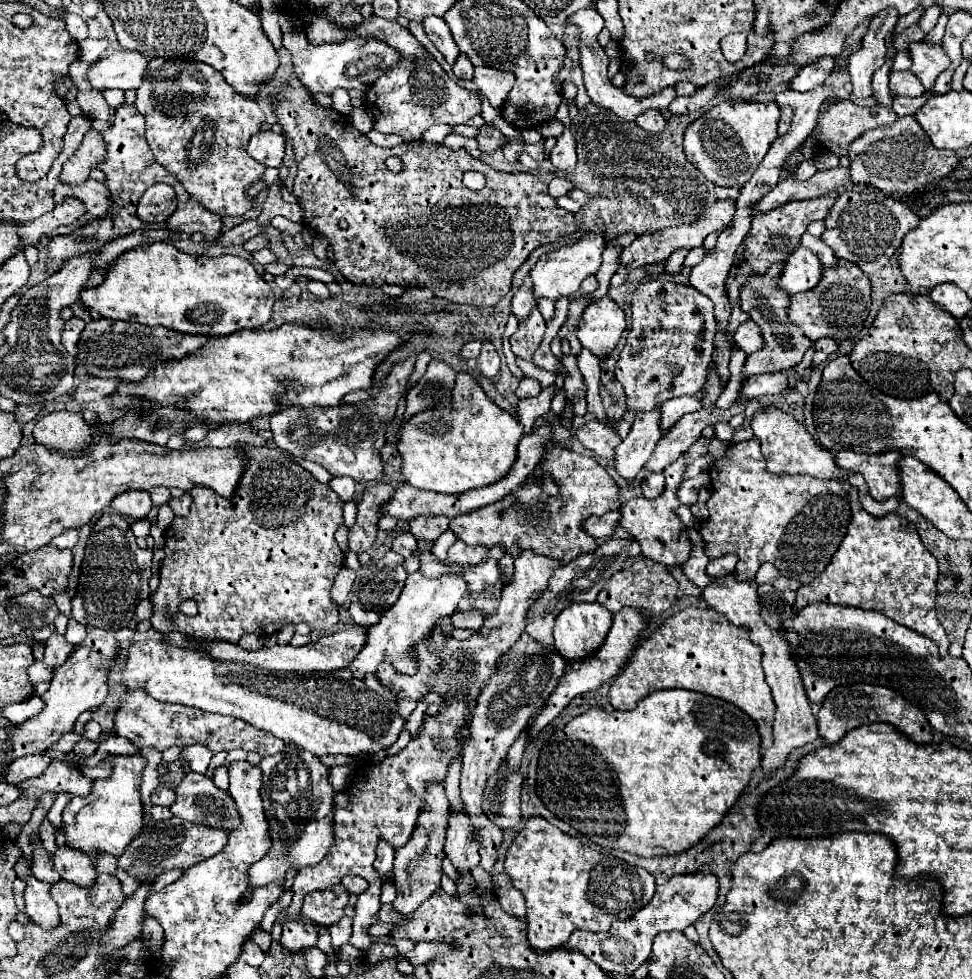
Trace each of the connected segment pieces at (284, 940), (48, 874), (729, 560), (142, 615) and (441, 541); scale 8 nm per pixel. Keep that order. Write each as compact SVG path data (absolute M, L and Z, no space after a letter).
M290 920L290 922L284 924L284 932L282 932L280 944L286 950L294 952L294 950L316 946L316 938L318 938L318 932L314 930L314 926L310 922Z
M32 834L30 836L30 848L32 848L32 874L42 880L42 882L56 882L60 880L60 874L56 872L54 868L54 862L52 862L52 856L44 850L42 846L42 838L38 834Z
M724 554L720 558L714 558L706 566L706 574L708 576L726 576L728 572L734 570L736 562L738 562L738 558L734 554Z
M146 598L140 601L141 602L136 604L136 612L132 620L130 620L128 623L128 628L130 629L135 629L140 621L149 620L151 618L151 613L153 615L153 606L152 603L150 603L150 598Z
M446 530L436 542L434 542L434 548L432 548L432 554L436 556L436 558L440 558L440 556L446 556L446 552L448 552L448 548L452 546L456 542L456 534L452 532L452 530Z

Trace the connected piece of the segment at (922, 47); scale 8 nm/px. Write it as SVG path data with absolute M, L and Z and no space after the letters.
M924 42L910 44L910 56L912 56L912 72L922 82L926 90L934 88L936 78L940 72L946 70L946 52L940 46L926 46Z

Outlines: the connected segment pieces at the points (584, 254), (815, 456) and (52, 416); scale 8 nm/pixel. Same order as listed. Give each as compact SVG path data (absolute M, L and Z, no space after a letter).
M586 232L576 242L572 242L570 246L554 248L554 250L546 252L544 256L540 256L540 260L536 262L536 266L530 272L532 282L534 282L534 296L536 298L546 296L550 300L556 300L560 296L572 296L580 288L582 278L588 278L598 271L602 263L604 244L606 244L606 240L602 234Z
M766 406L760 412L752 416L750 428L754 430L754 436L762 442L762 454L766 458L768 470L774 474L810 474L816 478L834 478L834 470L838 470L834 458L830 452L822 450L814 438L806 432L806 428L792 420L790 414L782 412L778 406Z
M56 410L40 416L34 426L34 438L64 456L80 454L90 442L90 428L78 412Z

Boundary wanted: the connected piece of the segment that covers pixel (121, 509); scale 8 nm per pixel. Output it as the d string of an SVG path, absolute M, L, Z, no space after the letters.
M128 490L120 496L116 496L116 500L112 500L112 508L122 516L132 516L132 518L140 520L140 518L146 518L150 514L154 504L152 504L150 492Z

